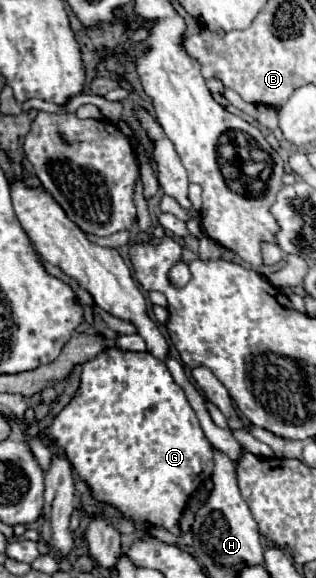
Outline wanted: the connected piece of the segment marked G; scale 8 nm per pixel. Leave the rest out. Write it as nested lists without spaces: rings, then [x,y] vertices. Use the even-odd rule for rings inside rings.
[[[107,348],[97,358],[85,362],[77,396],[55,416],[47,436],[55,440],[53,446],[57,450],[67,454],[73,470],[85,480],[97,502],[115,506],[125,518],[149,526],[175,526],[189,496],[213,472],[215,450],[207,436],[203,436],[185,392],[175,384],[165,362],[149,352]]]

